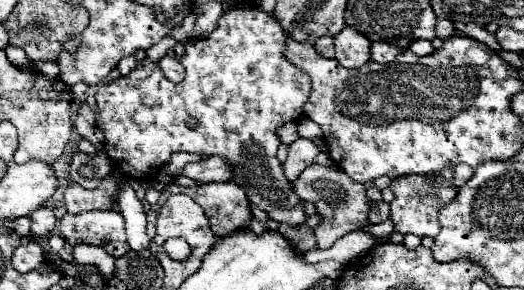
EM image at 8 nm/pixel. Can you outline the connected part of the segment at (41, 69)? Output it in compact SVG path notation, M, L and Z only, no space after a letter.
M40 61L40 63L34 63L32 67L34 67L38 73L48 75L48 77L58 75L58 63L56 63L56 61Z

